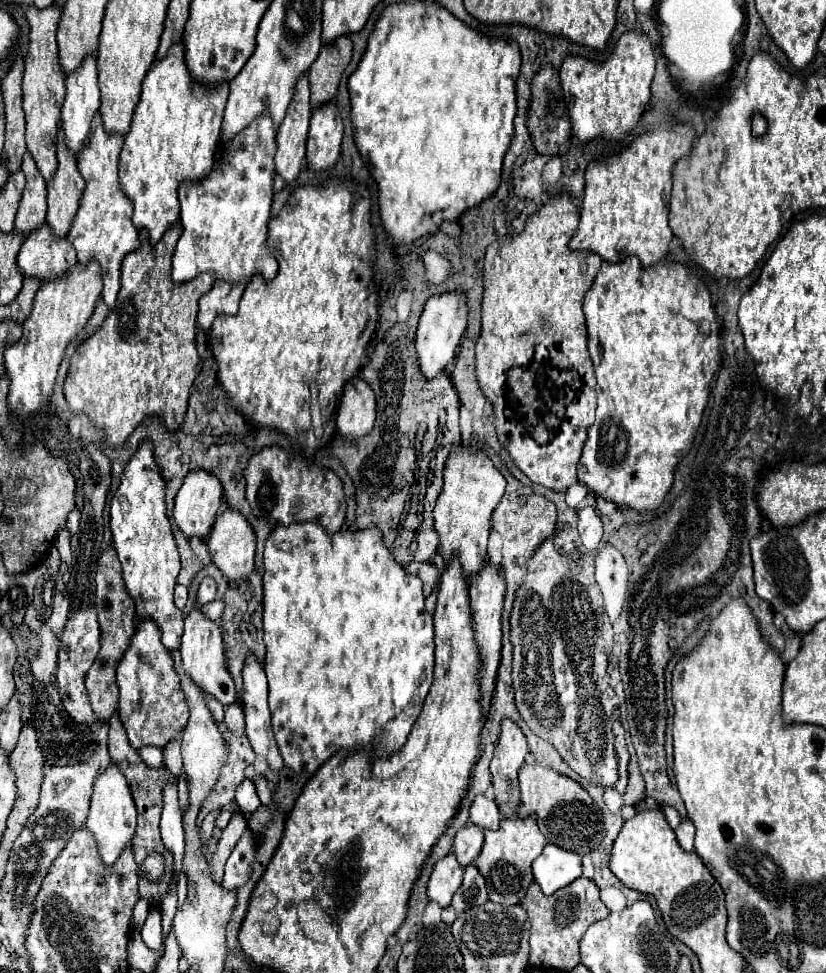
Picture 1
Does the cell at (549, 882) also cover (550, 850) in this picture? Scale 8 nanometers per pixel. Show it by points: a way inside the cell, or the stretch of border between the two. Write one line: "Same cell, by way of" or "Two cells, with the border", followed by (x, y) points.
Same cell, by way of (550, 866)

